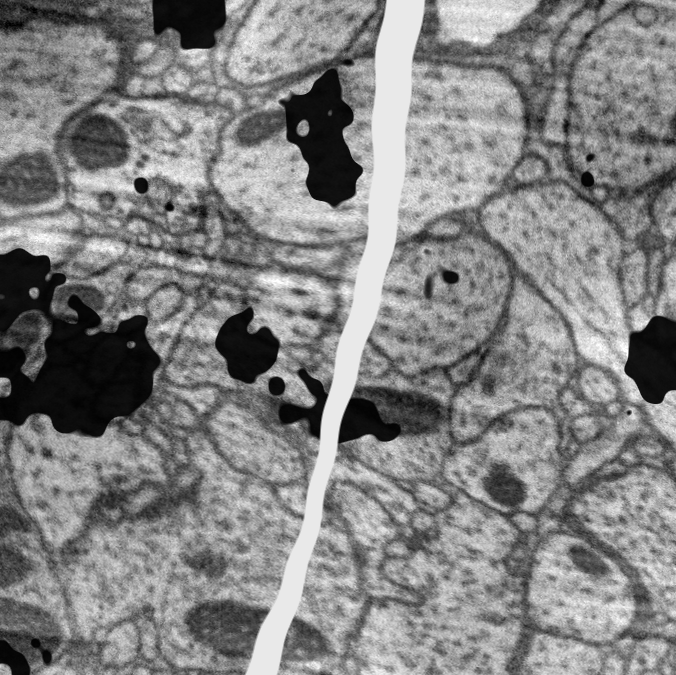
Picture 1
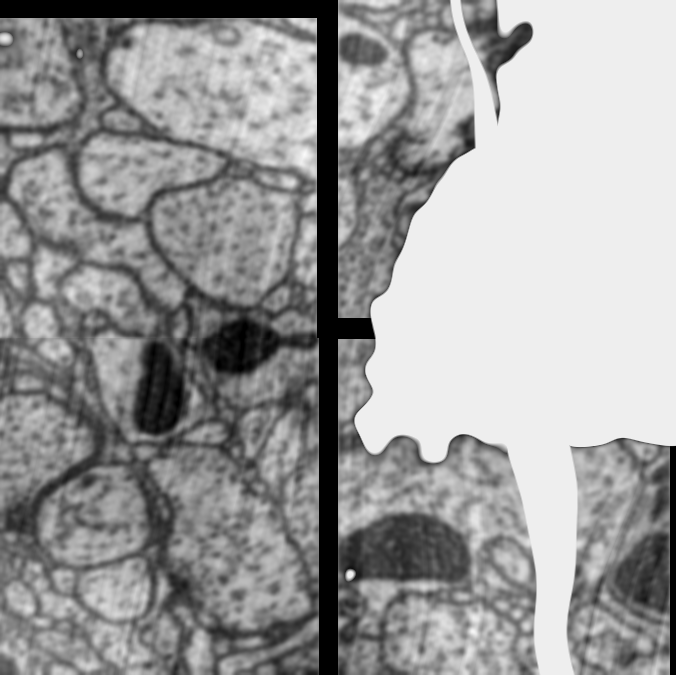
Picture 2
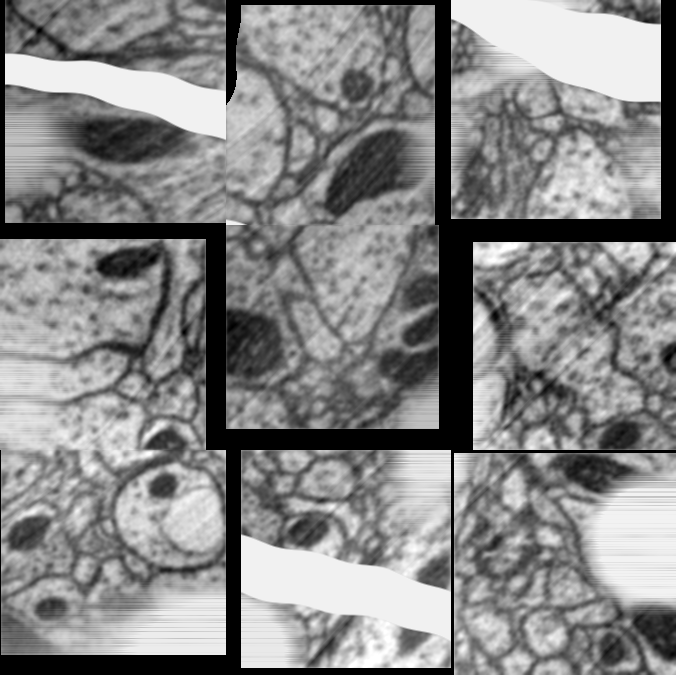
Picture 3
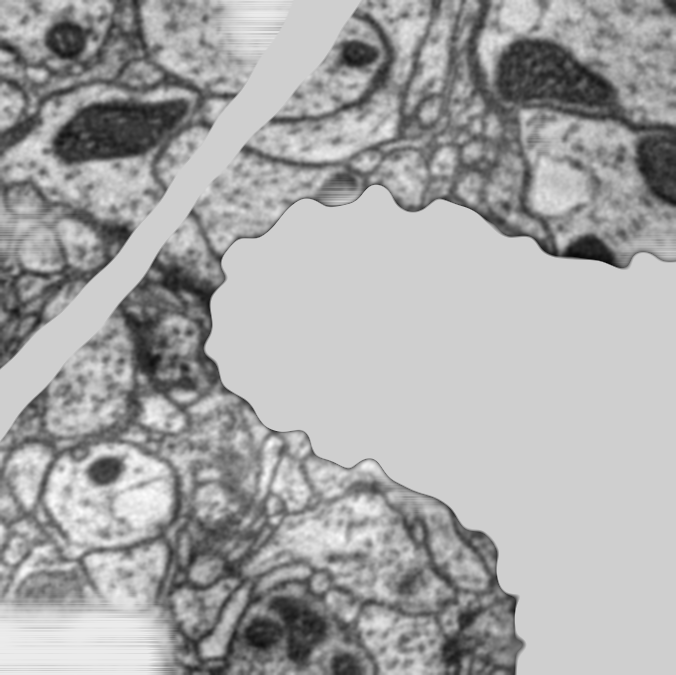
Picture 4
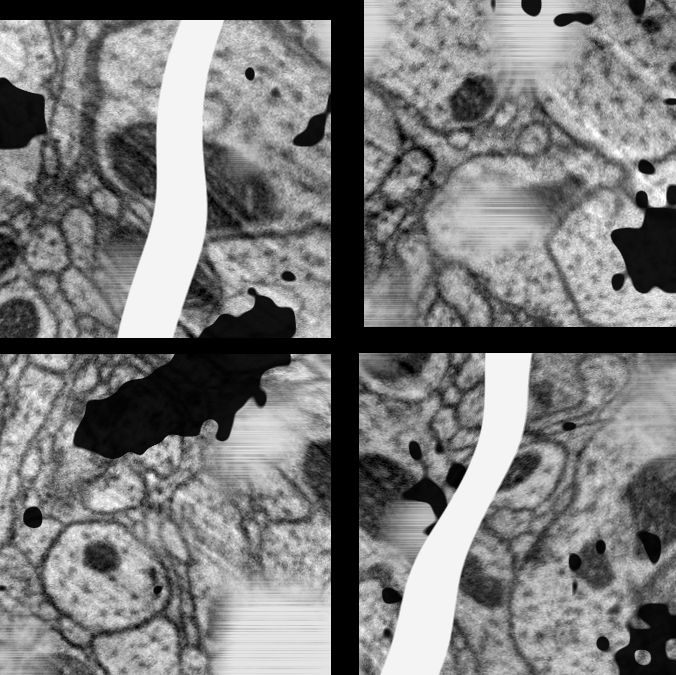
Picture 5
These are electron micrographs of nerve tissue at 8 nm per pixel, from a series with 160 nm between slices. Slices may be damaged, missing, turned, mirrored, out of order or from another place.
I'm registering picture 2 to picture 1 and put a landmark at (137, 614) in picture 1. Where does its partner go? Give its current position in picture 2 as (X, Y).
(507, 542)

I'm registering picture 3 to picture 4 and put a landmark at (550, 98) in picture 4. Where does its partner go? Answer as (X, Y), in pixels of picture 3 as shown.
(573, 489)

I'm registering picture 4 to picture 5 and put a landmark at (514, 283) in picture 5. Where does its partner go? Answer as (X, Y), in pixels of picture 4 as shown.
(101, 203)

